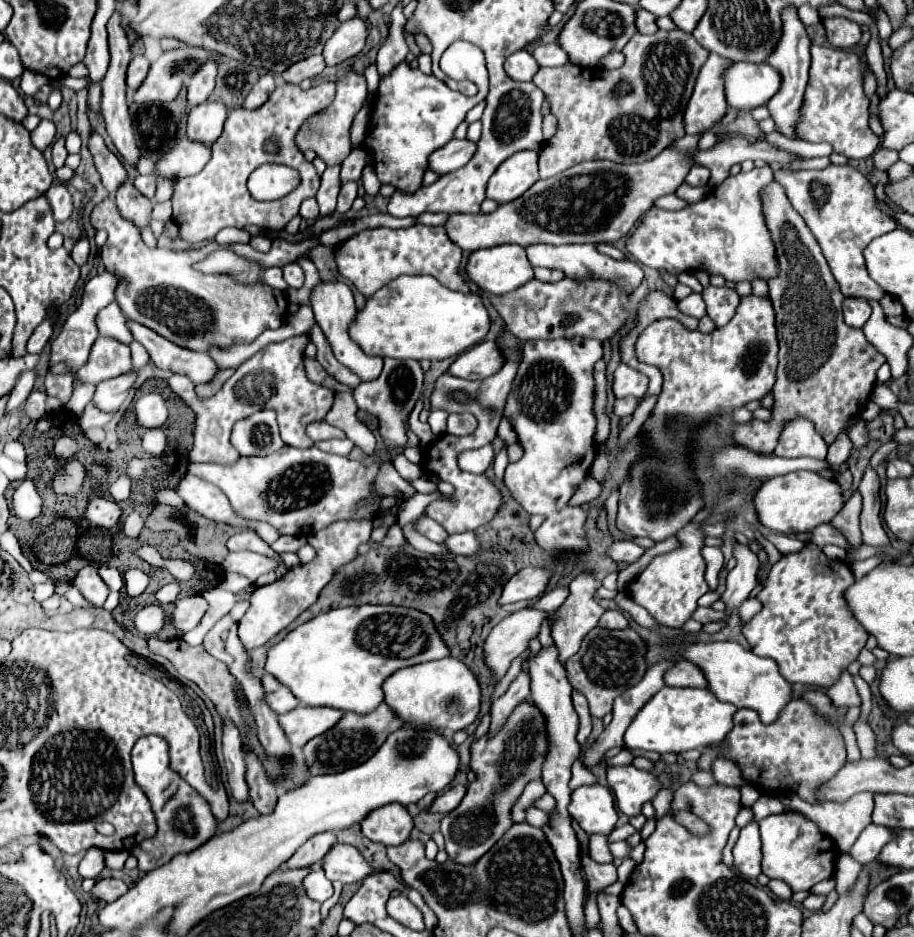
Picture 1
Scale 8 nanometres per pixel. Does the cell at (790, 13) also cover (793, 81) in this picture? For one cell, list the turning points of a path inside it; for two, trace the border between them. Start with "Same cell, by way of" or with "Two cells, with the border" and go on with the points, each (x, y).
Same cell, by way of (791, 47)

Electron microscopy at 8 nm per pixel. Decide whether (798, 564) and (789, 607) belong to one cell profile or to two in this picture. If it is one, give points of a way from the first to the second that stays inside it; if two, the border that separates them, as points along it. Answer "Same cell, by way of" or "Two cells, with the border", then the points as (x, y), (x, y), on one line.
Same cell, by way of (789, 582)

